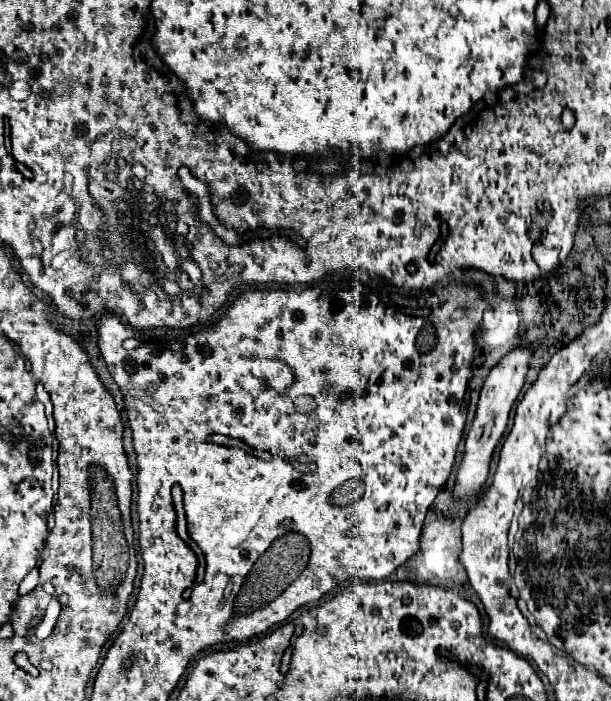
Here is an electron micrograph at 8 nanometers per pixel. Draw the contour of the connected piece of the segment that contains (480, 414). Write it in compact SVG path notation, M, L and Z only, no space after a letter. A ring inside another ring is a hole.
M523 344L523 346L517 346L515 350L511 350L497 366L491 368L491 372L489 372L489 376L487 376L487 380L481 388L477 414L475 414L473 426L471 426L467 442L465 442L463 462L459 466L459 474L457 474L457 482L455 482L455 498L465 498L469 494L477 494L485 486L493 448L507 428L509 412L511 412L511 408L513 408L523 384L525 384L525 376L527 376L527 370L529 370L531 356L533 356L533 348Z

